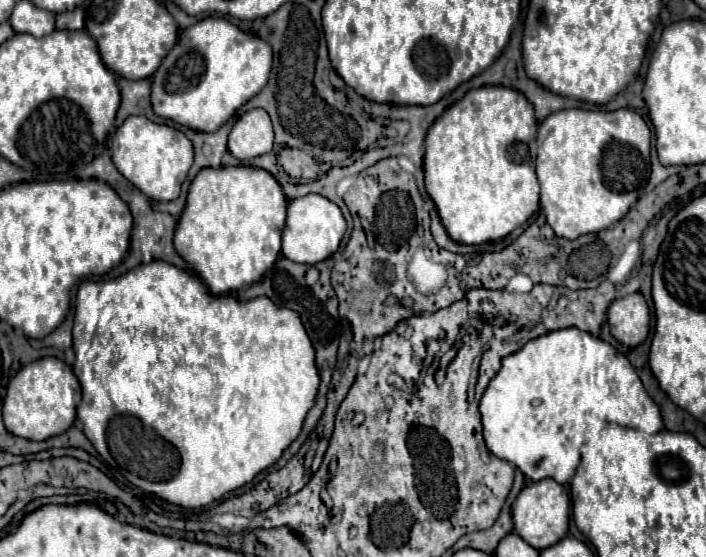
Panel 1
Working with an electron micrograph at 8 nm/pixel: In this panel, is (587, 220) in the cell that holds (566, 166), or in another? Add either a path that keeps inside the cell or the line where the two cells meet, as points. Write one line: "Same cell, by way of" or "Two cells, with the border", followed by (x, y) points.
Same cell, by way of (586, 207)

